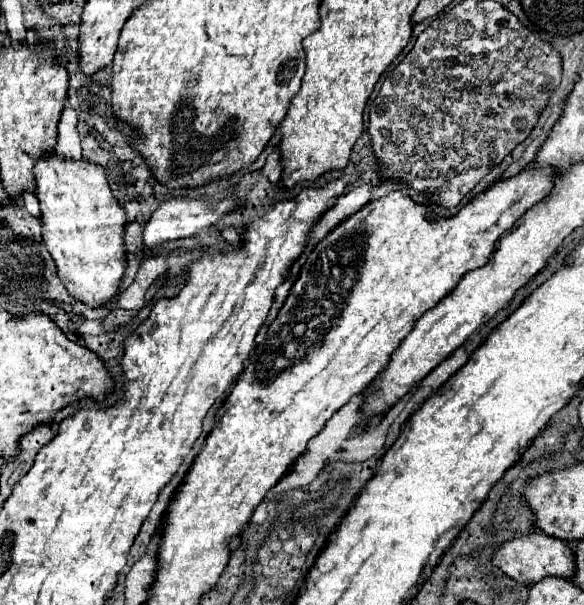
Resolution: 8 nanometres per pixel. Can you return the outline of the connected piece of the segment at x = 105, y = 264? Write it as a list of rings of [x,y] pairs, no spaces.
[[[55,154],[37,160],[35,168],[37,198],[41,204],[43,242],[55,260],[57,274],[71,298],[99,308],[109,304],[123,282],[127,268],[125,250],[125,210],[113,196],[105,170],[87,160],[59,160]]]

